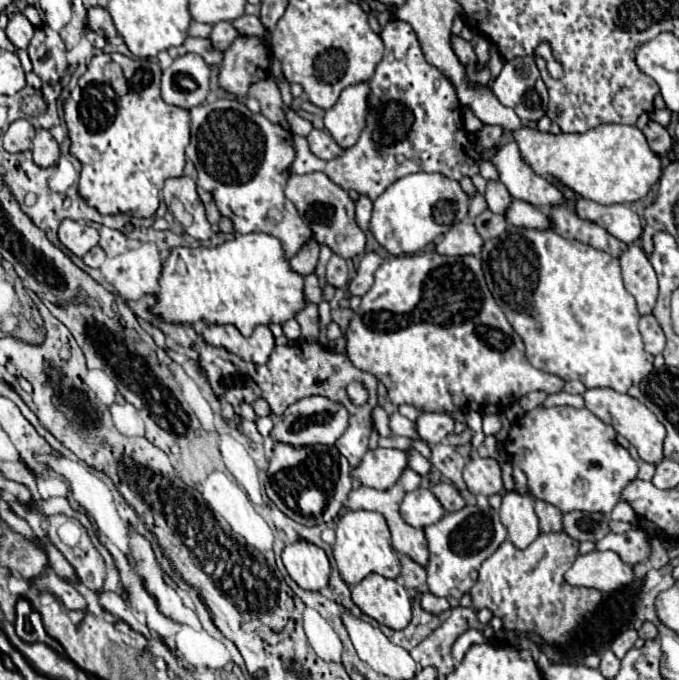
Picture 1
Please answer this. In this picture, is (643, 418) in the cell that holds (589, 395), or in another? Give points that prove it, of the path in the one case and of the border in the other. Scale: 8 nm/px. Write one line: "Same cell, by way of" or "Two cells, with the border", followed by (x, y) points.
Same cell, by way of (613, 407)

